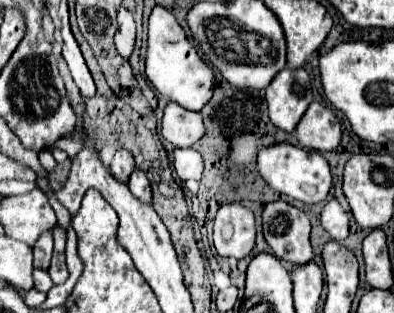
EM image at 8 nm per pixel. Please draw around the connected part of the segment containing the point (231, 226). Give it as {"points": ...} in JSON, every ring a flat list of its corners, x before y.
{"points":[[242,203,222,205,214,217,214,247,220,257,244,259,254,249,254,213]]}

